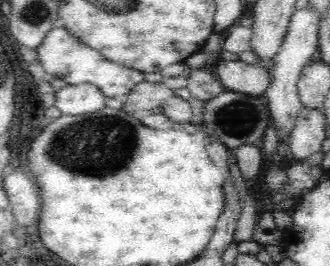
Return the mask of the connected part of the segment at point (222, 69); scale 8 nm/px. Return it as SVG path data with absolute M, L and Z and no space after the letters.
M219 58L214 71L226 89L249 96L262 97L272 79L271 70L258 64Z

